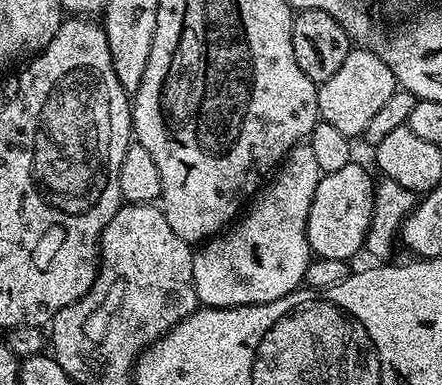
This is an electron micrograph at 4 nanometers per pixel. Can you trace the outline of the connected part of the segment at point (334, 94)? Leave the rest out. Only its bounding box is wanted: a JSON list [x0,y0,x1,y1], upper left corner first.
[318,49,399,137]

